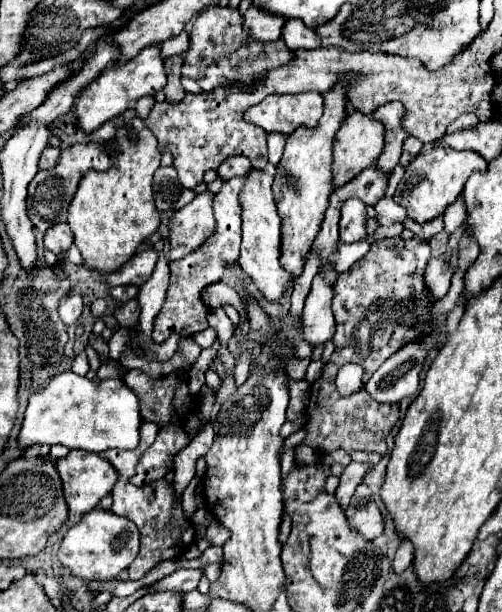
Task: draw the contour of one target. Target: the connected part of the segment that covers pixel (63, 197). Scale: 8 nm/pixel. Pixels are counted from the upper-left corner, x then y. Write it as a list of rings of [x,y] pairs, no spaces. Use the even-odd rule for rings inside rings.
[[[90,142],[90,144],[76,144],[70,148],[64,148],[60,154],[60,160],[54,168],[50,170],[38,170],[36,176],[32,178],[28,186],[28,198],[26,198],[26,208],[28,208],[28,218],[32,220],[34,228],[44,234],[48,228],[52,228],[58,222],[66,222],[66,212],[72,202],[72,194],[76,194],[76,186],[86,170],[106,170],[112,162],[110,158],[110,148],[108,142]]]

